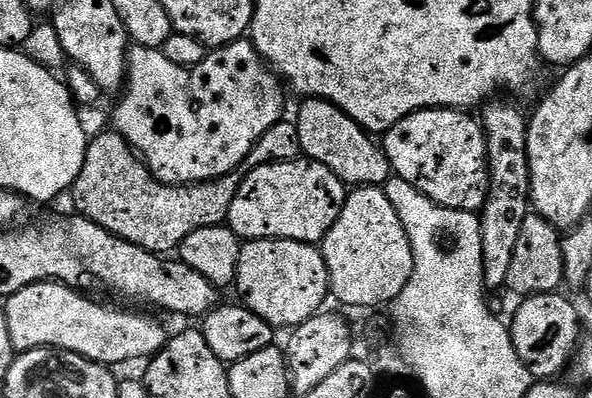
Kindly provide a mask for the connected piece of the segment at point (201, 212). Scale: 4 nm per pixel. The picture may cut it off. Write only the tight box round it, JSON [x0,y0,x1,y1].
[71,119,302,255]

